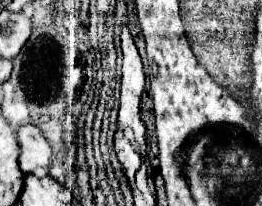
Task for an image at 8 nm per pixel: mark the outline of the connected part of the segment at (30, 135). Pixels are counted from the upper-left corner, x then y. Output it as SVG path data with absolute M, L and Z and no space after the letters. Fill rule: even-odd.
M21 125L17 127L17 143L19 143L19 169L23 173L35 173L39 169L49 167L51 147L47 139L35 125Z

